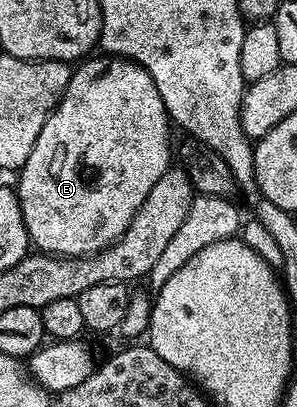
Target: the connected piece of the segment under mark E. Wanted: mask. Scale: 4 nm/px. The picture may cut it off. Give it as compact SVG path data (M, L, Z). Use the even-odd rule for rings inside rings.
M88 57L78 67L80 70L72 73L63 99L45 120L29 160L17 174L21 216L25 216L32 247L40 254L57 258L87 259L115 245L133 216L137 216L141 204L145 204L153 184L161 180L173 162L173 126L153 76L128 58L95 57Z

